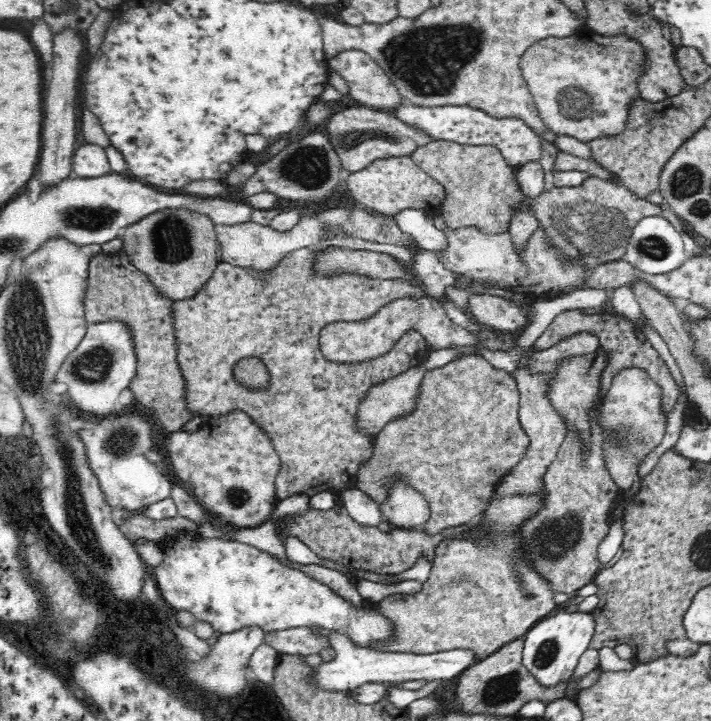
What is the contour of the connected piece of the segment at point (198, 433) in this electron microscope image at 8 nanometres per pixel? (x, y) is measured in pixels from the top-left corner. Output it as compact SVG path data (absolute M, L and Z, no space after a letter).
M237 407L226 414L206 418L194 431L170 432L165 440L176 474L191 484L191 494L202 508L228 518L228 522L236 524L236 527L256 527L271 517L280 502L276 494L276 480L283 462L275 439L255 415Z

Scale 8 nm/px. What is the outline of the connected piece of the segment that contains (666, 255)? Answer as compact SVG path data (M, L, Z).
M661 214L641 218L633 227L623 261L649 275L664 275L679 270L686 262L682 243L683 231L674 226Z

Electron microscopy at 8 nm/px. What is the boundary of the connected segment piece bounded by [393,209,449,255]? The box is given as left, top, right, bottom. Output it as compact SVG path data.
M406 209L393 216L395 227L409 236L422 248L436 254L448 253L448 235L446 231L436 229L433 216L423 210Z

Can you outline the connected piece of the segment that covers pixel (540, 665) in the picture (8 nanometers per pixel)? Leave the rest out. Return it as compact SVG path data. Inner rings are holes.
M548 615L538 622L528 634L523 638L524 666L542 683L544 686L554 686L564 681L569 681L576 668L578 662L582 658L582 654L591 648L592 642L580 642L574 638L580 638L580 634L584 634L586 628L564 628L560 626L560 616Z

